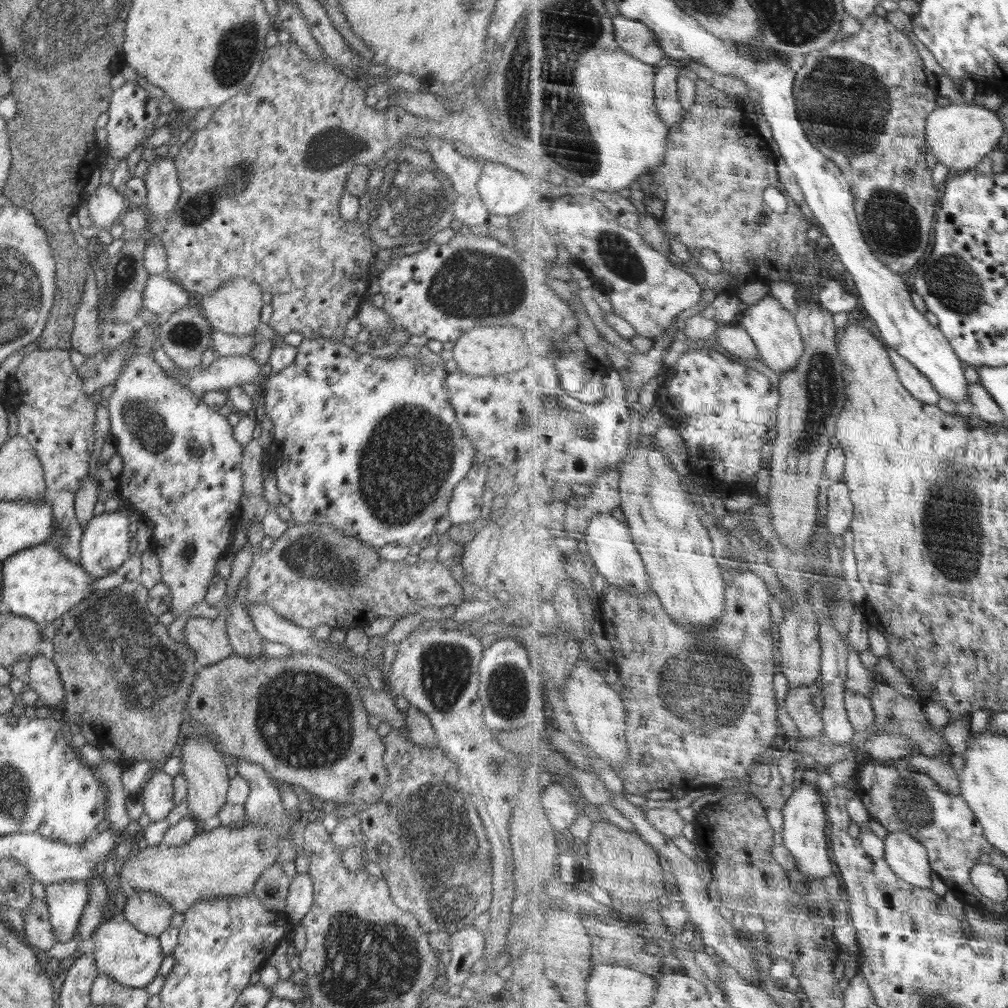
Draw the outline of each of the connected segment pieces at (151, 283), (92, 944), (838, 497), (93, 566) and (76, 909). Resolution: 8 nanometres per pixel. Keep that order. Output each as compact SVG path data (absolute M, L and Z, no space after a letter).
M150 274L145 282L143 306L162 319L188 308L194 301L195 297L171 281L170 275Z
M108 920L99 924L86 946L94 955L99 974L113 978L135 991L142 991L159 974L164 954L158 937L136 930L128 921Z
M846 482L832 484L829 488L828 527L838 536L851 530L856 509L851 497L851 488Z
M104 511L100 515L94 515L90 522L83 528L80 550L82 558L81 568L92 576L93 579L101 579L116 572L124 562L130 558L130 534L128 534L130 521L120 511Z
M60 881L45 886L45 902L49 910L52 930L58 943L68 943L88 902L88 887L85 881Z

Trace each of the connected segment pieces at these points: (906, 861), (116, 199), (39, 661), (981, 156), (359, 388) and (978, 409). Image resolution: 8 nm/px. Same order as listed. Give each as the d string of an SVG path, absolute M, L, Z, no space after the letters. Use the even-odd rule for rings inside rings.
M910 831L891 832L885 843L886 860L900 878L920 888L933 890L935 870L931 865L927 846L915 839Z
M100 183L94 192L91 192L85 201L90 212L93 227L112 229L121 219L128 203L123 198L121 190L114 186Z
M42 654L32 657L27 676L28 686L38 694L38 704L54 708L65 703L59 667L54 659Z
M975 102L951 104L932 113L928 120L926 140L932 146L932 154L938 162L961 174L975 170L982 165L988 154L999 150L1000 140L1006 132L1007 128L999 112Z
M323 336L303 338L297 346L296 360L284 370L268 374L259 380L264 398L263 412L274 425L274 438L269 444L270 464L274 466L276 486L280 502L287 506L291 518L296 523L329 524L337 528L344 536L357 536L364 544L376 549L385 544L396 546L414 546L425 538L438 534L443 539L453 525L448 514L448 503L454 487L460 482L470 467L477 461L477 450L471 440L462 432L445 387L447 372L443 366L428 366L418 358L396 356L395 358L375 358L371 353L360 354L341 342L332 342Z
M973 383L969 386L969 404L967 410L978 414L988 423L997 425L1007 424L1007 418L1002 406L996 402L992 393L979 383Z

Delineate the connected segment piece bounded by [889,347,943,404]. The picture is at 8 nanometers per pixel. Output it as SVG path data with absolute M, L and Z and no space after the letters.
M889 347L889 353L908 390L915 397L928 404L938 404L940 398L943 396L936 386L934 386L933 380L930 380L920 368L916 367L908 358L902 356L895 348Z

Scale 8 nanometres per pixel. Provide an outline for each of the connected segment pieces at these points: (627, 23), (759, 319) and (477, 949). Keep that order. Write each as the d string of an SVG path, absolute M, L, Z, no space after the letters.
M624 15L615 17L614 22L617 38L626 52L651 65L656 66L664 62L667 52L655 29Z
M769 295L756 304L749 305L742 319L742 324L758 345L761 361L780 375L796 368L805 355L805 342L795 315L784 308L784 304L778 298Z
M467 926L462 932L453 932L448 943L452 945L449 952L450 962L446 965L446 978L448 984L463 986L466 979L472 974L471 966L483 957L484 943L483 933L474 926Z

